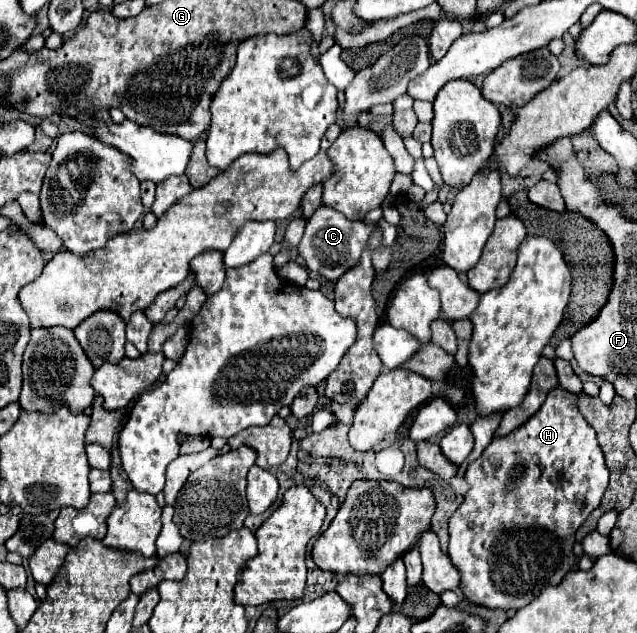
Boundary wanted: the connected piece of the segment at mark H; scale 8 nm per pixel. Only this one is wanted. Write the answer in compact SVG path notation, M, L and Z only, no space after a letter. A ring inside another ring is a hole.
M556 387L520 429L512 431L508 437L494 437L484 453L468 465L464 479L470 491L450 519L448 547L448 557L460 573L462 597L488 609L516 611L536 599L542 589L558 585L576 565L576 555L570 553L576 543L574 535L600 505L608 487L608 469L596 431L578 409L578 395Z

